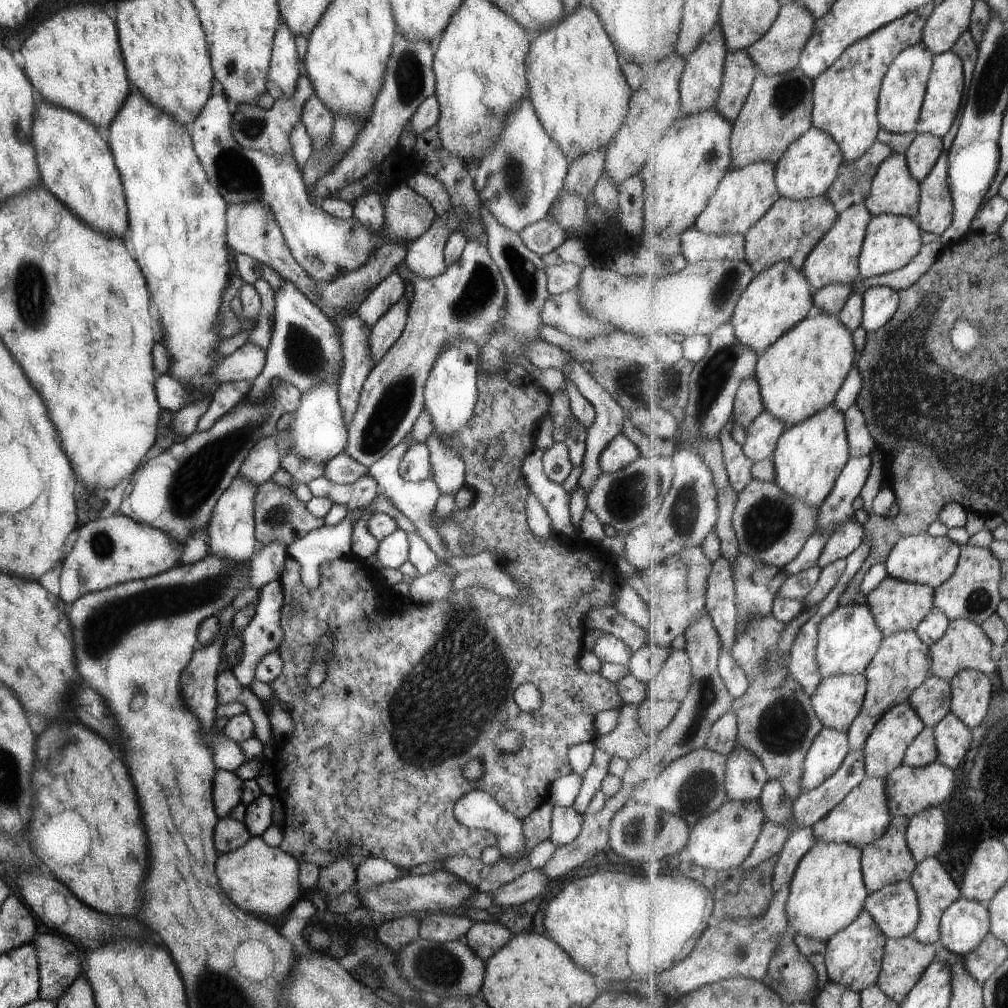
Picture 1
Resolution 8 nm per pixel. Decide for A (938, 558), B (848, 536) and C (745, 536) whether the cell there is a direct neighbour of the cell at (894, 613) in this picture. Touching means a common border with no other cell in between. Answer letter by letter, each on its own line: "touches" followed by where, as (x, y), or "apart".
A: touches (910, 581)
B: apart
C: apart

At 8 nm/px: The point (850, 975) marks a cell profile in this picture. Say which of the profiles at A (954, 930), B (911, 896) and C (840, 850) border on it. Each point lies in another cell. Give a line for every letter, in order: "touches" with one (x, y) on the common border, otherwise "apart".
A: apart
B: touches (877, 923)
C: touches (846, 927)

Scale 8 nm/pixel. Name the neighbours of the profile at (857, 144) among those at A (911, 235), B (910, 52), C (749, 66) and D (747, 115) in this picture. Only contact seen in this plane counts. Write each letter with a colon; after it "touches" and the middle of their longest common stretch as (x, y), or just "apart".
A: apart
B: touches (884, 77)
C: apart
D: touches (813, 104)

